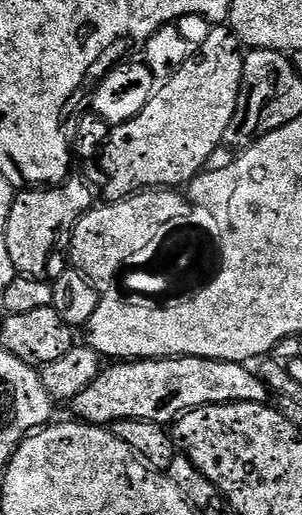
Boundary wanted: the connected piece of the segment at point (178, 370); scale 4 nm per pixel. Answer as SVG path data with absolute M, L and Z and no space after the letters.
M140 358L118 360L99 369L96 380L74 397L73 417L91 426L113 427L120 420L173 423L201 406L229 402L269 403L272 391L249 365L211 358Z

